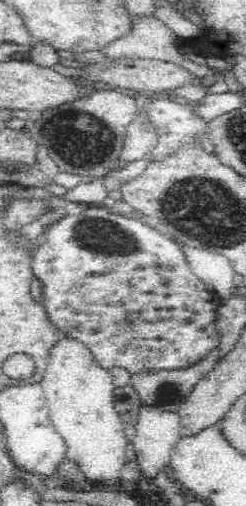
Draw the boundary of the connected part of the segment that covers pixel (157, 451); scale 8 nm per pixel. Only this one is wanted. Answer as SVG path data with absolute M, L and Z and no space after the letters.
M140 401L135 417L135 435L132 441L137 453L136 463L153 478L160 470L168 470L170 457L180 441L181 422L178 412L173 413L146 401Z

